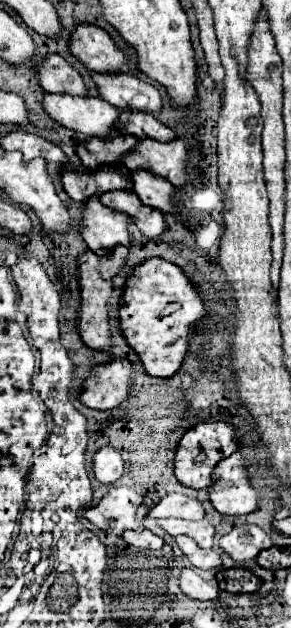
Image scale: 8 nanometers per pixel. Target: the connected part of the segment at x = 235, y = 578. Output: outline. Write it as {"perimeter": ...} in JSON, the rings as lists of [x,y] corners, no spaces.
{"perimeter":[[[227,568],[219,574],[221,590],[233,592],[233,594],[257,592],[261,588],[261,584],[263,584],[263,580],[249,568]]]}

